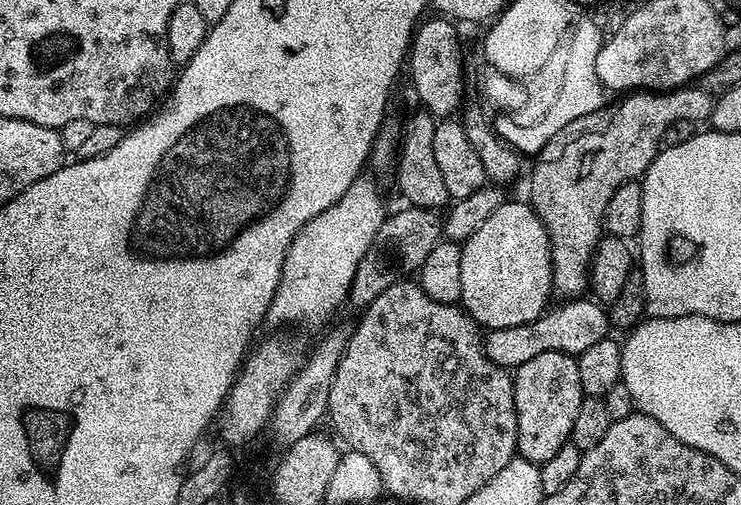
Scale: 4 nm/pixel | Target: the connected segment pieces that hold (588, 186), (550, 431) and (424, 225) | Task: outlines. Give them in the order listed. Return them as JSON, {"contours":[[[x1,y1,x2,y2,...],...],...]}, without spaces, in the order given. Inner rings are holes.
{"contours":[[[683,86,679,88,673,88,671,91,649,91,649,90,636,90,631,94,625,95,624,101,621,104,611,106,605,106,600,109,599,112,590,114,589,116,583,116,578,118,574,122,570,122,570,126,566,126,558,134,554,134,554,138,550,138,550,142,546,142,546,146,538,153,538,159,536,165,532,168,532,197,530,197,530,203,532,208,538,214,538,218,546,226,546,234,548,235,548,241,552,247,552,287,557,293,561,292,561,297,564,298,576,298,581,295,580,291,589,287,588,282,588,269,592,267,592,255,596,253,596,247,598,242,605,235,604,230,604,211,606,205,610,203,610,198,614,194,614,190,618,186,622,186,626,182,631,180,640,180,644,175,644,171,648,169,652,164,652,159,656,157,656,153,660,151,662,147,662,141,666,130,678,119,691,120,693,122,700,122,700,120,707,121,712,114,712,105,714,103,713,93,708,93,704,88,696,88,697,86]],[[547,352,538,354,538,358,530,358,530,362,522,362,522,366,514,369,512,377,514,386,514,406,518,418,518,438,516,451,519,459,529,460,535,464,545,464,562,446,569,443,574,426,574,418,578,414,578,406,584,401,584,391,578,378,578,362,576,357,568,356,565,352]],[[404,206,393,216,392,213,385,215,374,242,370,242,370,250,362,254,362,262,358,262,358,270,354,270,354,282,348,291,347,303,353,304,356,310,363,310,391,284,419,273,422,262,426,262,426,254,434,250,443,235,444,220,437,209]]]}

